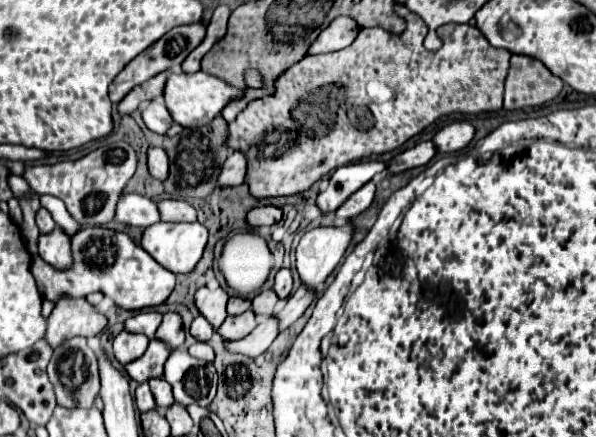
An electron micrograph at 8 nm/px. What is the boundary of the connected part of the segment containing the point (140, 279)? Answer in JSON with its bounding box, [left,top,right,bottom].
[32,228,174,310]

